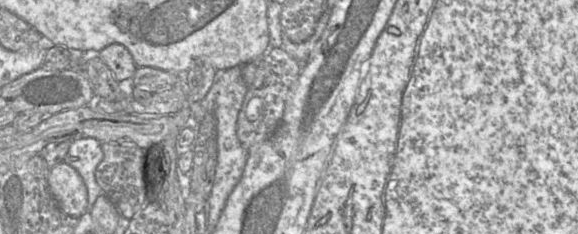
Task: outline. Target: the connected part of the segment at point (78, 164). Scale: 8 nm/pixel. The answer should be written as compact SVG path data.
M81 138L71 142L63 161L76 169L86 185L88 193L86 212L90 212L97 198L103 195L95 176L96 169L103 157L101 142L95 138Z

